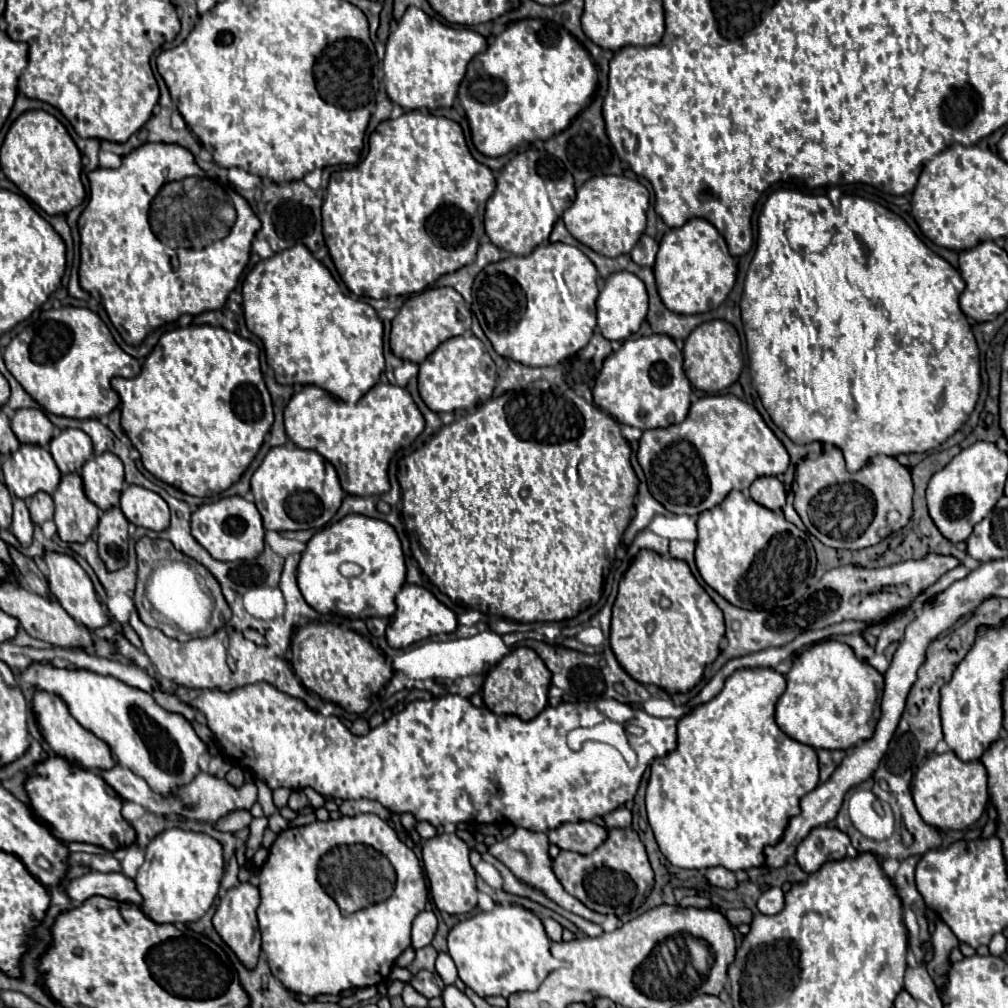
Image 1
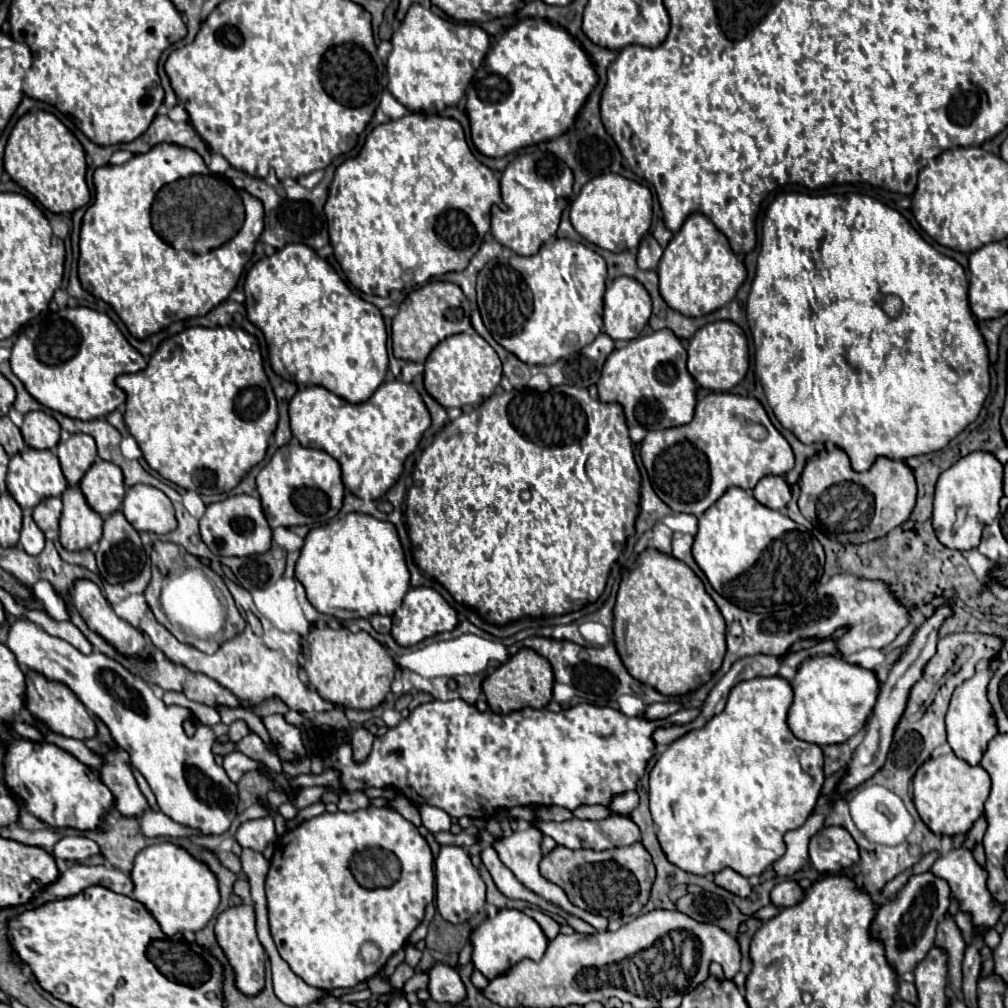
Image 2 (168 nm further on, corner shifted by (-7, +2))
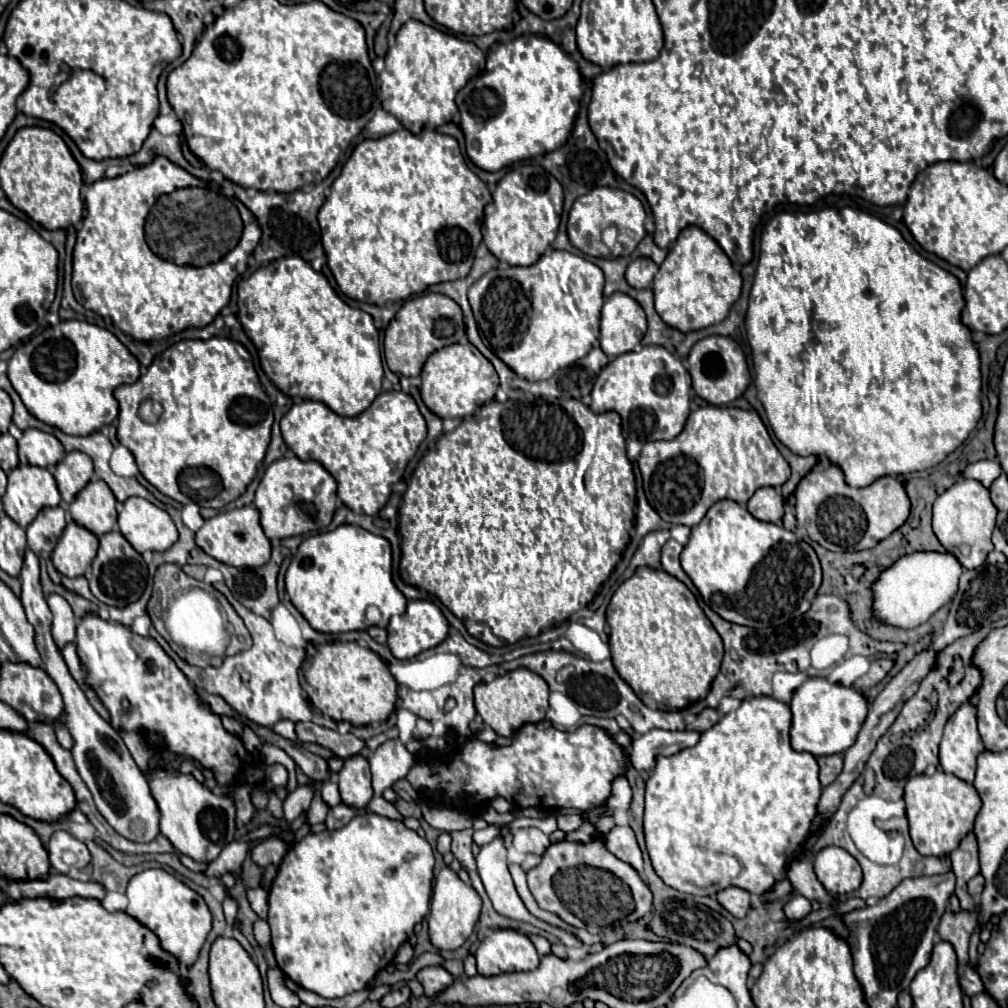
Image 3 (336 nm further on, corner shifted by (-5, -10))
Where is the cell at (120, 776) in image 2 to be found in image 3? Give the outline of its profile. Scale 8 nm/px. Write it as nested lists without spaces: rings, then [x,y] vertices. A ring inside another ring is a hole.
[[[27,549],[25,563],[23,563],[19,579],[21,579],[21,585],[23,585],[21,603],[25,607],[29,623],[35,629],[35,643],[37,643],[37,651],[41,653],[41,659],[43,659],[43,669],[57,683],[57,687],[63,695],[65,725],[67,725],[67,729],[73,737],[73,743],[75,743],[71,753],[73,753],[73,759],[75,759],[75,765],[77,765],[77,771],[79,771],[81,779],[89,787],[99,813],[105,817],[105,821],[119,835],[123,835],[125,839],[135,841],[135,843],[153,841],[161,833],[159,831],[157,801],[153,799],[149,783],[143,777],[143,773],[139,771],[139,767],[135,765],[129,749],[125,747],[125,743],[121,739],[121,735],[91,707],[85,693],[77,685],[77,681],[71,677],[71,673],[69,673],[69,669],[63,661],[61,649],[55,645],[55,641],[51,637],[51,611],[49,611],[47,599],[41,591],[41,583],[39,583],[39,559],[29,549]]]

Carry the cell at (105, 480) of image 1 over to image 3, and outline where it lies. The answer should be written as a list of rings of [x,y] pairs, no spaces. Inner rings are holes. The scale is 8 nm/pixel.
[[[93,479],[69,505],[73,521],[93,535],[109,533],[117,523],[117,501],[109,485],[101,479]]]

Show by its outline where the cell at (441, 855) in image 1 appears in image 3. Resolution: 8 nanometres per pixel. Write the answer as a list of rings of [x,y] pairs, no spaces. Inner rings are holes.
[[[443,867],[439,871],[439,875],[435,877],[435,887],[433,887],[433,897],[431,897],[431,913],[427,919],[429,925],[429,941],[433,943],[433,947],[437,947],[439,951],[447,951],[447,949],[459,949],[467,937],[473,933],[477,919],[481,913],[481,899],[477,895],[477,891],[469,885],[465,885],[455,871],[451,871],[449,867]]]

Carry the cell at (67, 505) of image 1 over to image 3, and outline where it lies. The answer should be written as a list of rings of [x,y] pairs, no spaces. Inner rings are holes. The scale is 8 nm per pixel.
[[[69,521],[51,555],[51,561],[61,575],[73,579],[87,571],[87,567],[95,559],[97,547],[99,539],[91,531],[77,525],[75,521]]]

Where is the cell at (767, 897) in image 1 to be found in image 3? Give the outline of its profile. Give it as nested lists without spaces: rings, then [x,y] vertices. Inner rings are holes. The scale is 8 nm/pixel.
[[[795,893],[795,895],[789,899],[789,903],[785,905],[785,915],[787,915],[789,919],[793,919],[793,921],[801,921],[801,919],[807,917],[809,913],[811,913],[811,901],[805,899],[805,897],[799,895],[799,893]]]

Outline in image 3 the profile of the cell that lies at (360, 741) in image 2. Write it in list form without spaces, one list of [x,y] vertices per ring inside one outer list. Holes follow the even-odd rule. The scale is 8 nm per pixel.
[[[351,757],[337,773],[339,793],[345,805],[353,809],[365,809],[373,797],[371,771],[365,757]]]

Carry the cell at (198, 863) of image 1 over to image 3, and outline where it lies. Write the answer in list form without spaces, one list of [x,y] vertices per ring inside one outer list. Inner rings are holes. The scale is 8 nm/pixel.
[[[147,869],[135,875],[129,881],[127,897],[129,897],[129,907],[125,913],[137,919],[149,931],[153,931],[159,937],[163,951],[175,955],[179,963],[191,967],[199,957],[207,933],[211,931],[211,913],[205,901],[163,869]]]

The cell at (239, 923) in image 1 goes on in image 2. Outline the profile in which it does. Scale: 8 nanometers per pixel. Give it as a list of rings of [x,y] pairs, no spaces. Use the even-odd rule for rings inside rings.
[[[241,903],[235,907],[225,909],[223,913],[219,913],[217,917],[217,925],[215,925],[215,935],[219,945],[223,947],[231,967],[237,973],[237,987],[239,991],[243,991],[245,995],[255,995],[263,989],[265,983],[265,949],[257,937],[257,929],[255,929],[255,907],[251,903]]]

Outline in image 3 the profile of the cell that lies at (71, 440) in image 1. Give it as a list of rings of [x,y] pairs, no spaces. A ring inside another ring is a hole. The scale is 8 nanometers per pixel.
[[[71,451],[55,467],[55,481],[65,503],[71,503],[75,495],[91,481],[93,461],[81,451]]]

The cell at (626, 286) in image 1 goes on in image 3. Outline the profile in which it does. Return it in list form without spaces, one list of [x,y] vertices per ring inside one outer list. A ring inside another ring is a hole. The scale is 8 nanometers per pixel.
[[[613,293],[601,309],[601,349],[607,357],[633,351],[647,331],[645,311],[629,295]]]

